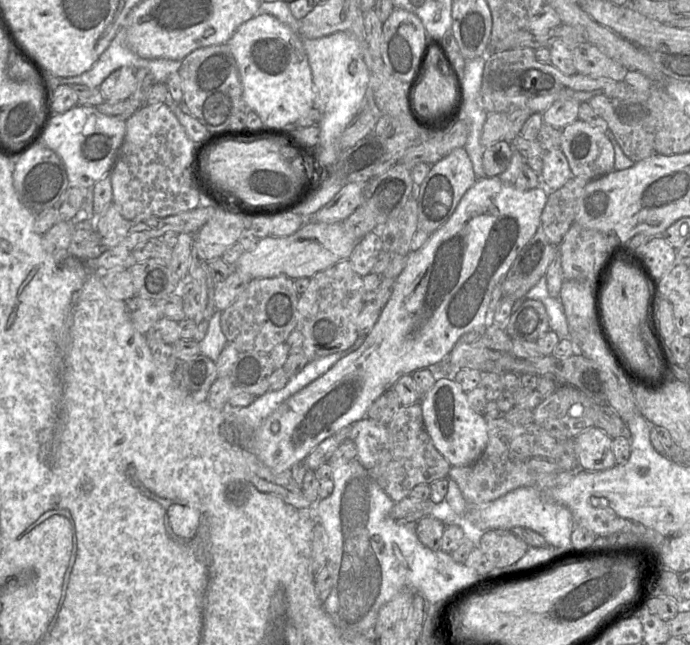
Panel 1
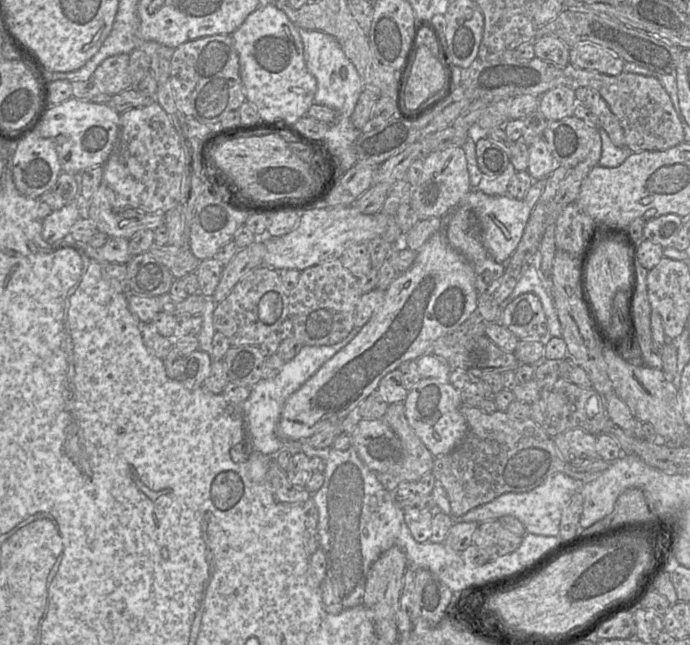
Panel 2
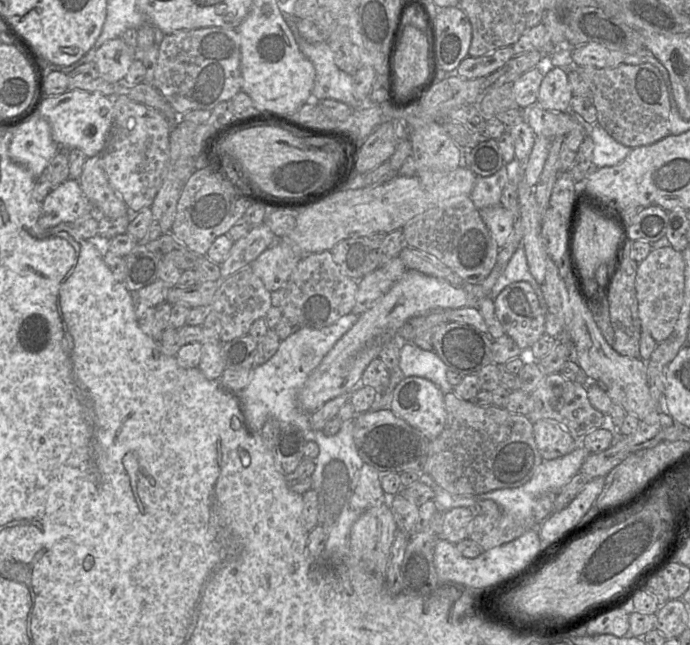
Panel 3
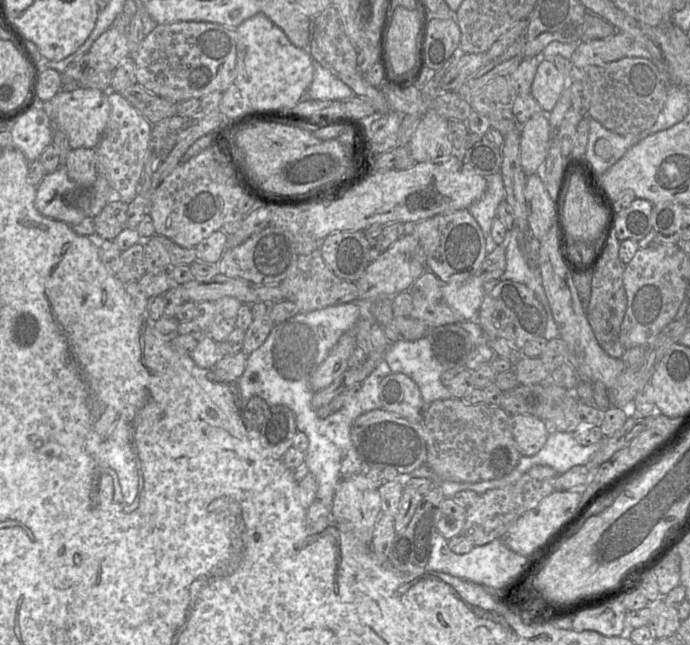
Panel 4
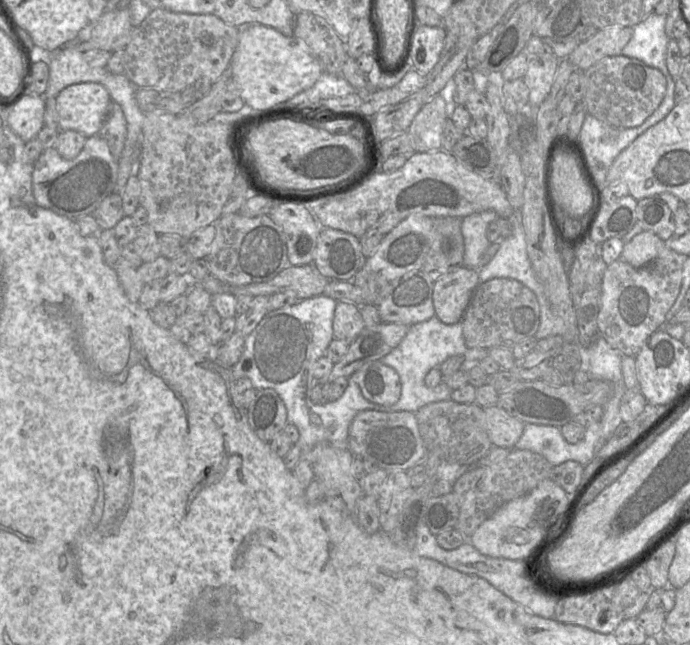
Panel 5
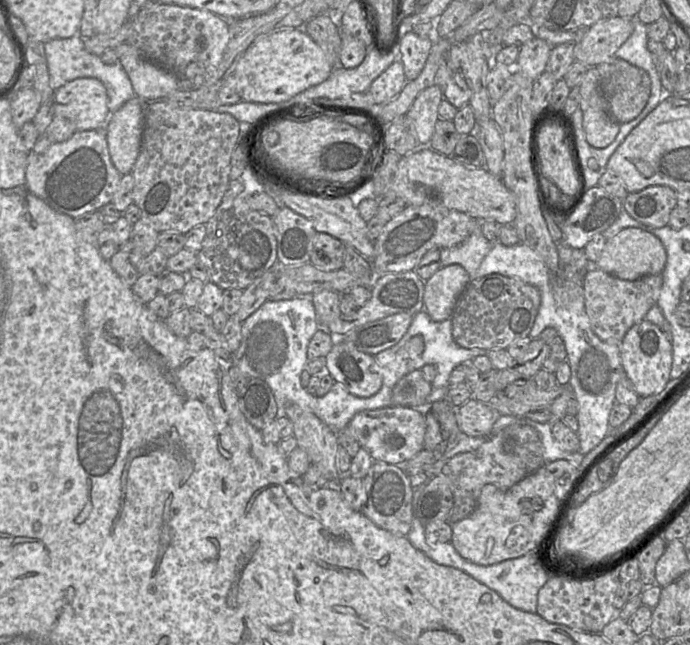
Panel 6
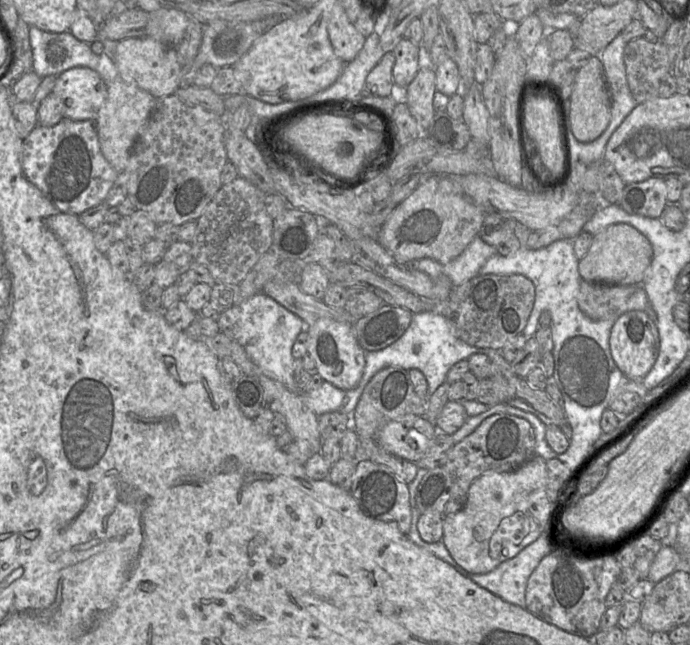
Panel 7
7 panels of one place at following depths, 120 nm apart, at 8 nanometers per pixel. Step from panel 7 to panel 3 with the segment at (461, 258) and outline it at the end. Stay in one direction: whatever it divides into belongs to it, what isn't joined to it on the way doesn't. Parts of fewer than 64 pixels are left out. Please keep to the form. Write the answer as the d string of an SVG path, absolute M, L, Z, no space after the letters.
M506 164L491 176L477 176L470 194L474 205L479 210L499 205L503 189L508 182L509 171Z

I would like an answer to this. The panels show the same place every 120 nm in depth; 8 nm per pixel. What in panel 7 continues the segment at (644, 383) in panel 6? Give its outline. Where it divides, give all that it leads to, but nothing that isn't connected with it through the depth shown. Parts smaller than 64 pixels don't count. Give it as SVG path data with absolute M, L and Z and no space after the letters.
M628 311L620 315L610 331L609 347L616 366L630 379L642 379L652 369L659 352L659 333L646 311Z

